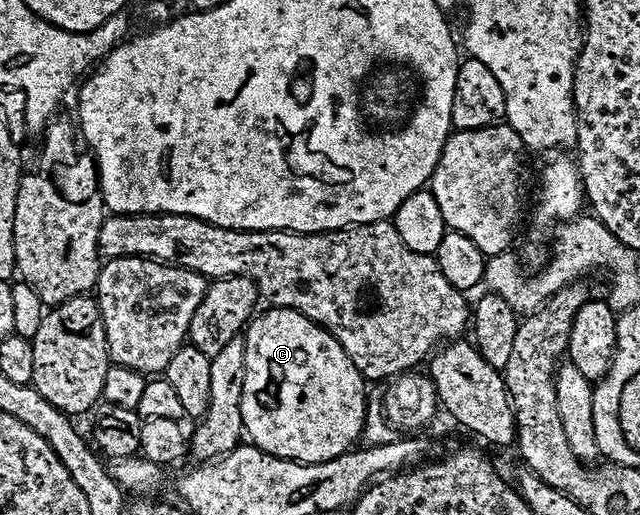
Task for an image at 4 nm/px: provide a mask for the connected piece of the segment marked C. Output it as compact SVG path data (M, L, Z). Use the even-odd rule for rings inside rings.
M287 306L266 308L266 311L262 315L260 314L251 317L244 330L246 347L244 348L244 380L242 381L242 428L248 435L249 441L253 445L259 446L265 454L304 463L330 461L349 451L359 441L365 422L368 395L367 379L363 378L362 373L356 368L356 364L352 364L352 360L344 352L344 348L339 342L326 329L319 326L313 318L304 316L298 310L293 310Z

